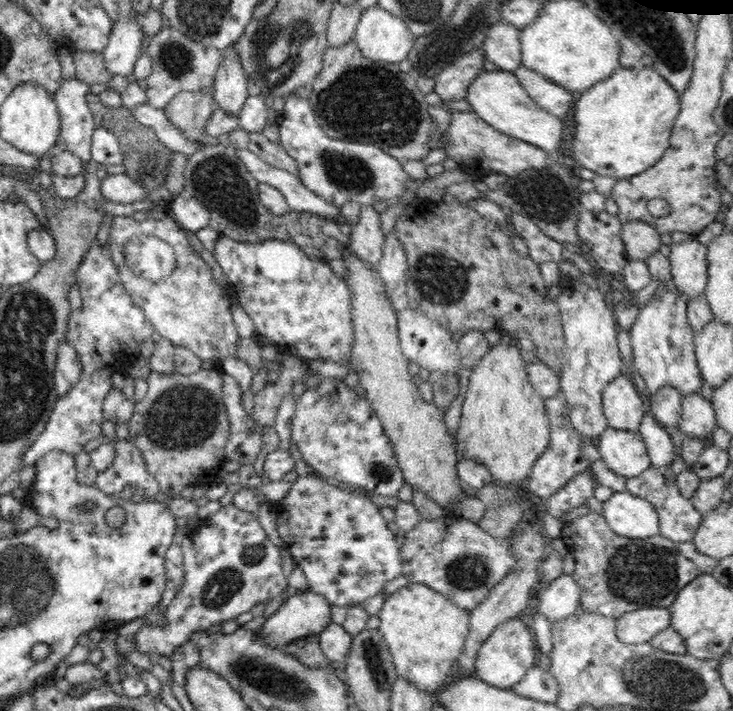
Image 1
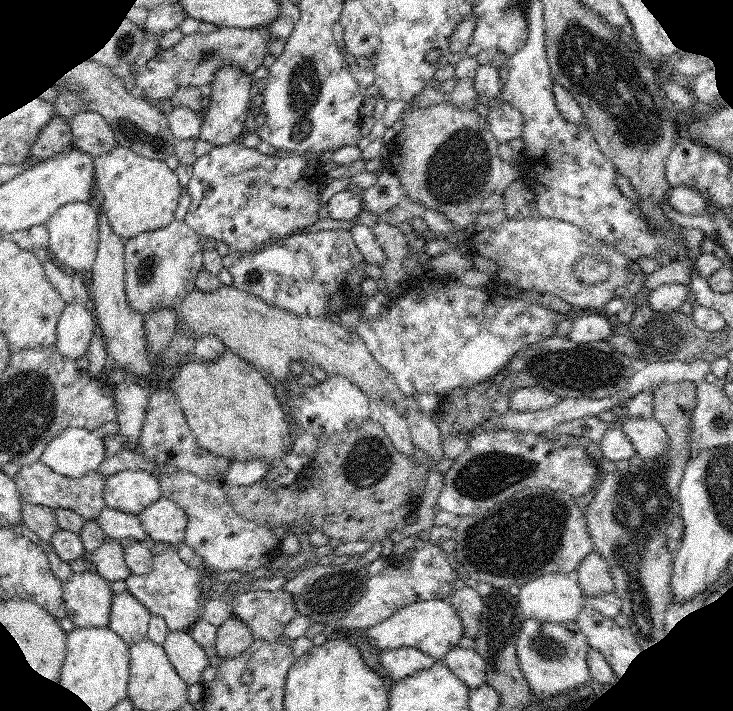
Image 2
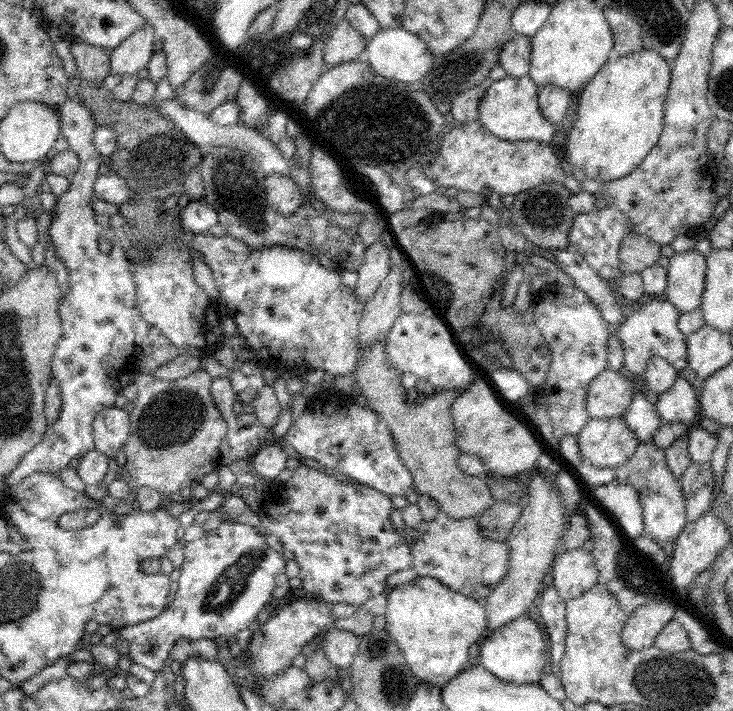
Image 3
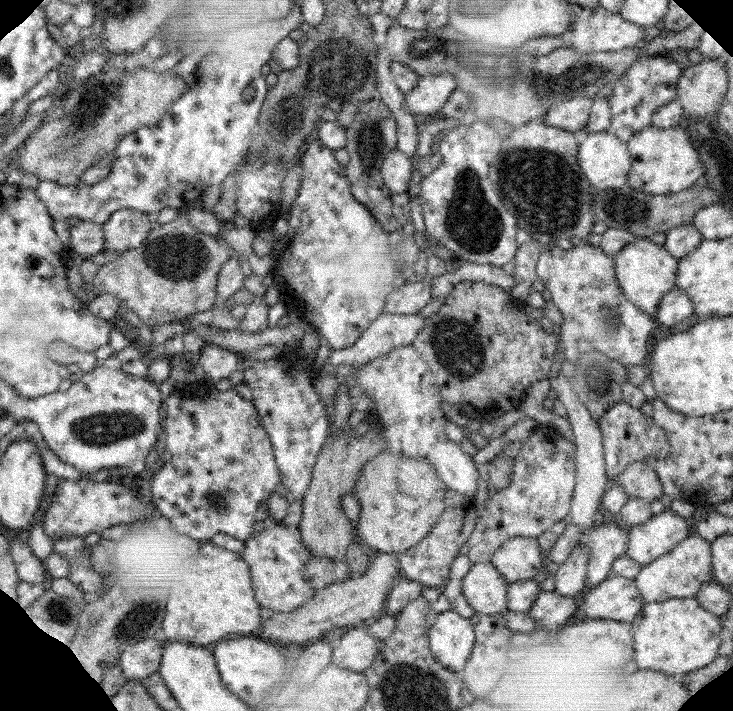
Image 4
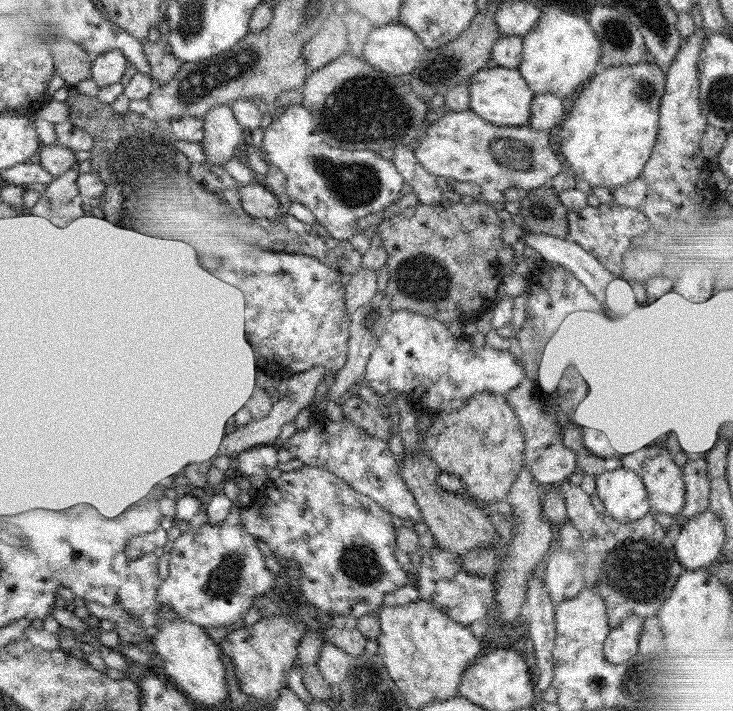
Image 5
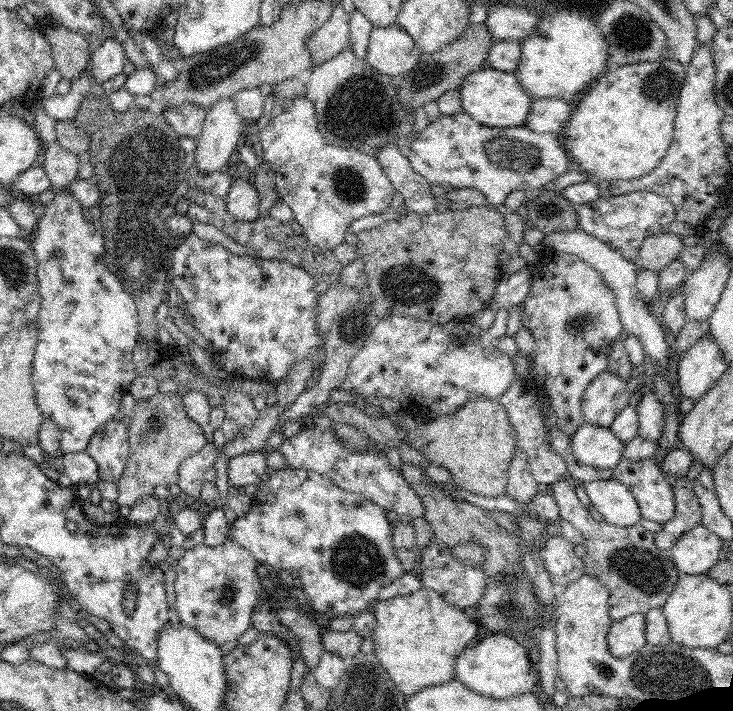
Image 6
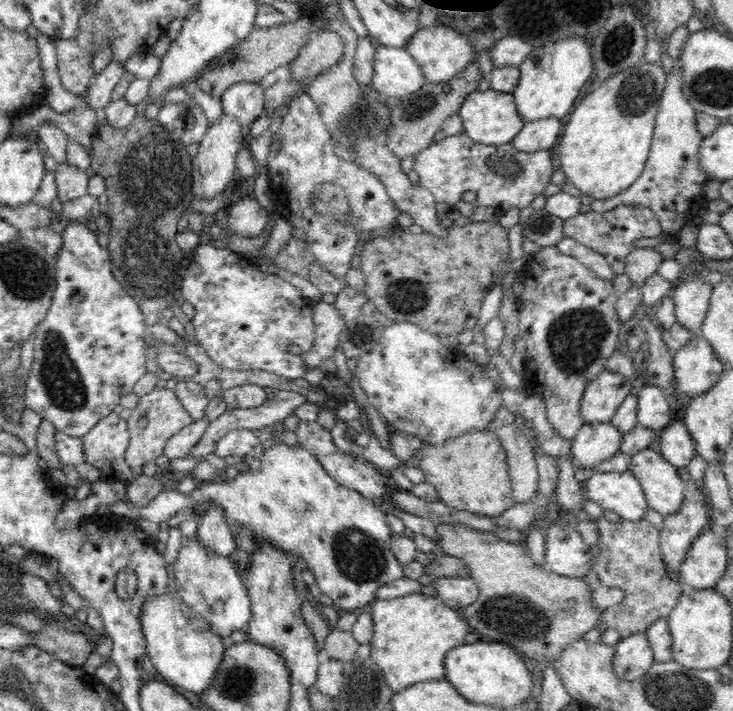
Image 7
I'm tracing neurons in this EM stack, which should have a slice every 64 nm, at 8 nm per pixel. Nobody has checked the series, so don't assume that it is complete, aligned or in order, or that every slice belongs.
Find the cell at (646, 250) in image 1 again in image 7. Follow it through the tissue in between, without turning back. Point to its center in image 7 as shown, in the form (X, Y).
(642, 262)

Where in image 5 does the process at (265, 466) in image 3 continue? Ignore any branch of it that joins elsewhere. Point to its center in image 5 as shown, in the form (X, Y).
(256, 461)

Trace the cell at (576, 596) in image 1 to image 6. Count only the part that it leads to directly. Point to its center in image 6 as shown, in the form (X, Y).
(560, 560)

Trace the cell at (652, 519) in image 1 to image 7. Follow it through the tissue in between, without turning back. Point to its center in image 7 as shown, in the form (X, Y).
(619, 491)

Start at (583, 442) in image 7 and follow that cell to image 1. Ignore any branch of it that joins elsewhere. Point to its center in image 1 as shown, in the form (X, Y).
(624, 452)

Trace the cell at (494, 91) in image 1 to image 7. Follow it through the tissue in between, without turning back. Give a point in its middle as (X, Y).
(490, 118)

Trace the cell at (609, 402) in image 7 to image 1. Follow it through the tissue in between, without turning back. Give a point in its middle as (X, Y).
(623, 406)

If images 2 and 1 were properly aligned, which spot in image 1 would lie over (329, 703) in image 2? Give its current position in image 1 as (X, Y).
(624, 131)

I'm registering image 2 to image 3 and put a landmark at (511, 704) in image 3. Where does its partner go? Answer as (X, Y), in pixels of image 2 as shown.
(42, 191)

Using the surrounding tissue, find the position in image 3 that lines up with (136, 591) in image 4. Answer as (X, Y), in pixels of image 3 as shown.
(370, 674)

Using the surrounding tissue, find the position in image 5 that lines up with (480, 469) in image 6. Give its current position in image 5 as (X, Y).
(483, 475)

